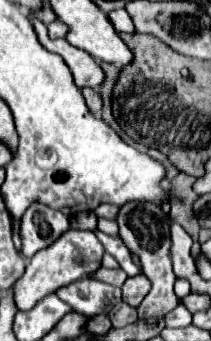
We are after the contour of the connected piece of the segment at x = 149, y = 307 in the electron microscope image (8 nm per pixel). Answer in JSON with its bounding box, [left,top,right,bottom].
[116,202,178,318]

